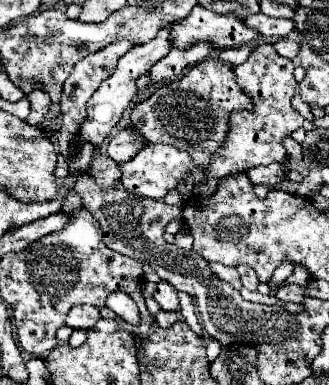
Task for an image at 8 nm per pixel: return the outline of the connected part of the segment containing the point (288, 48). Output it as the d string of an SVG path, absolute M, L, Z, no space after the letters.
M280 38L278 42L272 44L274 50L280 54L280 56L286 56L286 58L296 58L298 52L300 52L300 46L294 42L294 40L288 40L288 38Z

